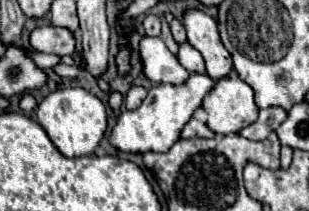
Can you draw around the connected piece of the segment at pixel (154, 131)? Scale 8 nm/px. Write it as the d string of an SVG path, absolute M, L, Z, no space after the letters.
M190 74L190 78L178 86L156 84L148 90L148 96L136 110L124 110L110 134L112 146L122 152L168 152L180 138L184 124L202 106L204 96L214 88L214 80L206 74Z

